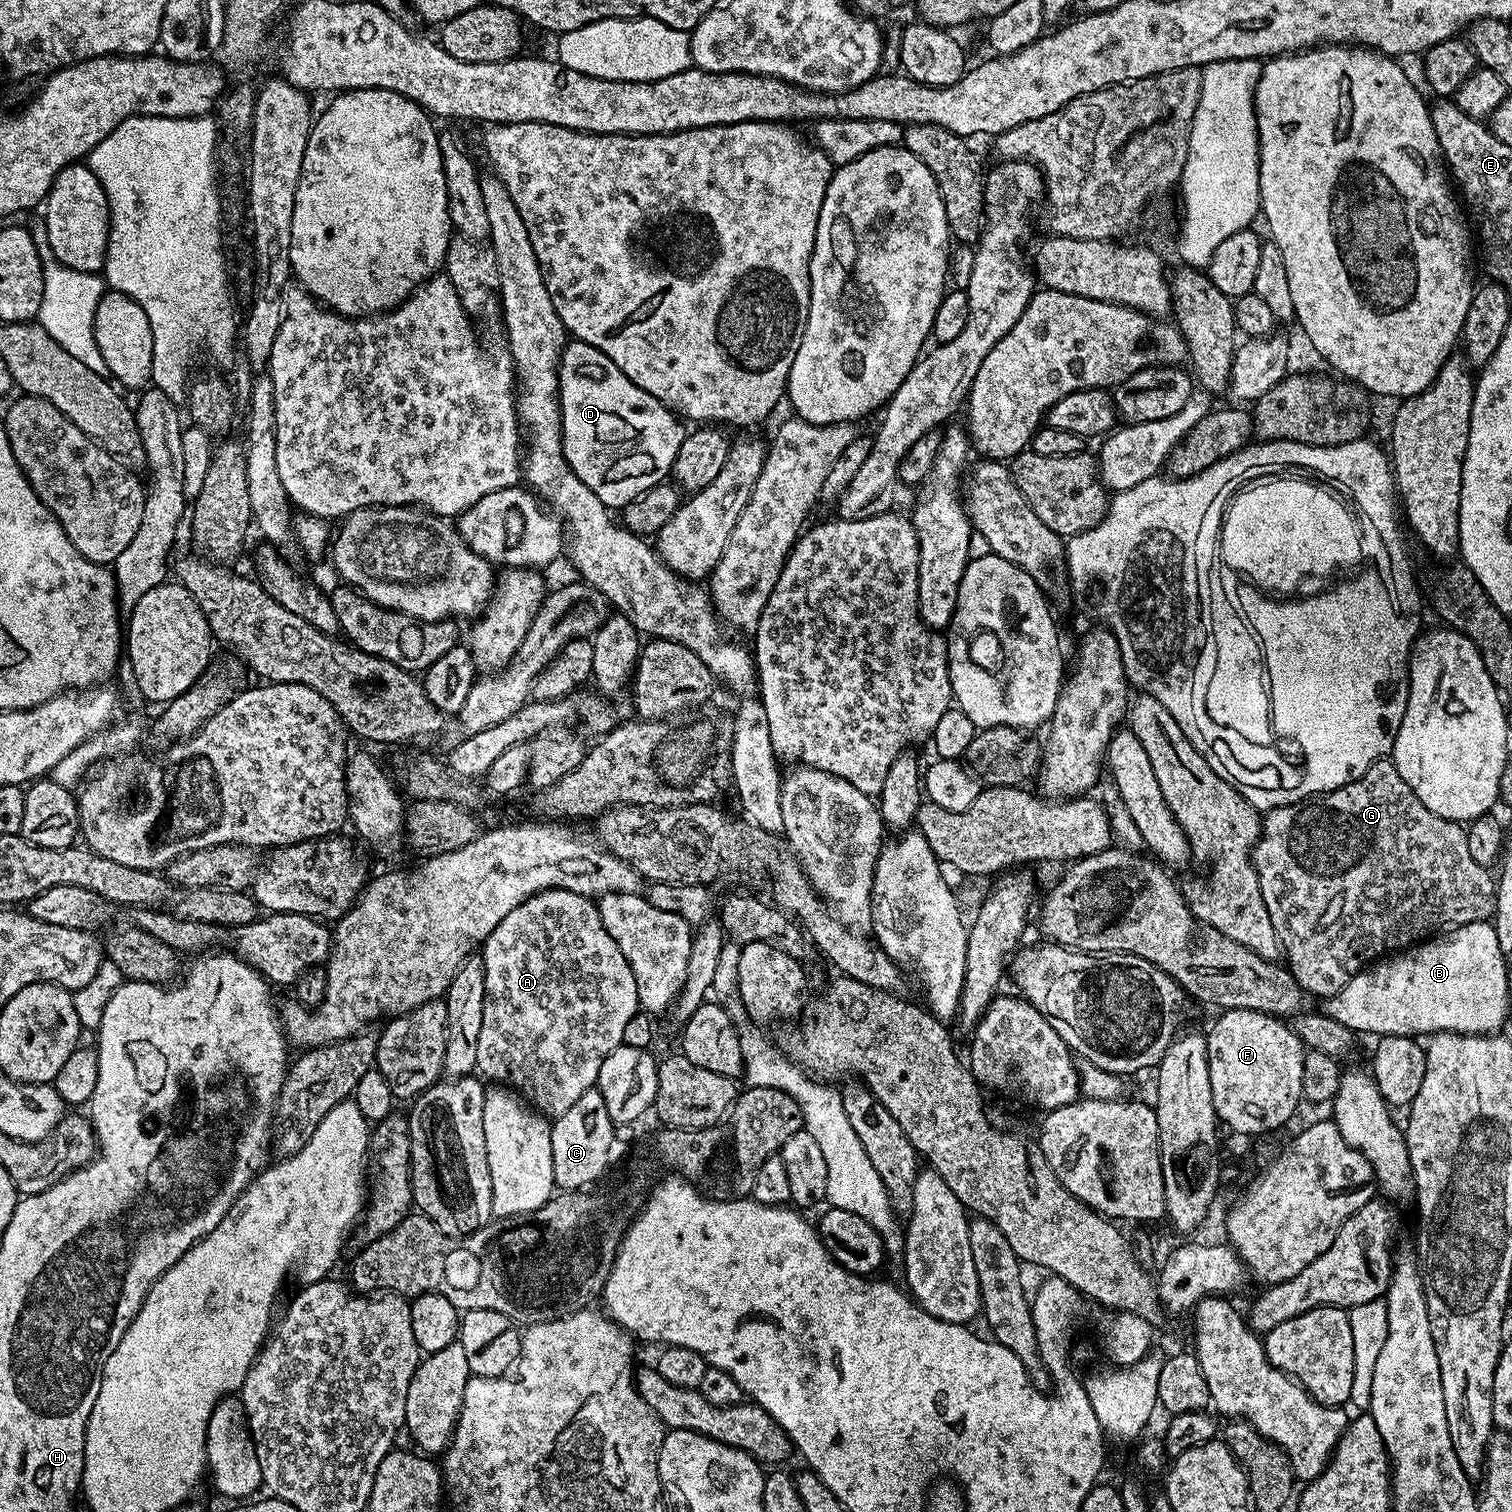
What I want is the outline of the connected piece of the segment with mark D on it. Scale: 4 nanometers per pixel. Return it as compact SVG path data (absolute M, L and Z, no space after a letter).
M577 339L565 343L564 352L560 355L560 421L562 422L562 446L566 462L574 470L574 474L582 482L586 482L586 486L594 490L594 494L598 494L600 501L610 510L620 510L624 505L638 499L644 492L660 484L671 473L672 464L678 454L678 446L682 446L686 435L686 428L683 428L685 425L681 423L675 412L671 412L665 404L658 402L658 398L646 394L646 390L634 386L634 382L630 382L630 378L626 378L626 374L622 374L622 370L618 370L618 366L614 366L610 358L606 358L606 354L602 354L594 346Z

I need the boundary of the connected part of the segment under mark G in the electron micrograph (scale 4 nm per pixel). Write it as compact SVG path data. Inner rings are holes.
M1388 758L1377 760L1370 766L1370 770L1366 770L1366 774L1362 774L1362 778L1352 780L1346 786L1265 811L1262 816L1260 841L1252 848L1252 865L1258 874L1262 902L1266 902L1266 910L1274 926L1276 941L1280 943L1283 959L1285 961L1288 959L1286 967L1298 982L1298 986L1304 989L1309 997L1330 998L1338 994L1338 990L1342 990L1342 986L1346 986L1350 978L1363 972L1373 962L1397 950L1404 950L1427 941L1437 934L1466 926L1470 922L1491 921L1496 911L1496 880L1489 869L1478 866L1478 862L1474 862L1474 857L1470 855L1470 850L1466 847L1465 825L1455 820L1435 816L1430 810L1426 810L1426 806L1418 802L1414 790L1410 790L1410 786L1402 782L1402 774L1398 774L1398 770Z

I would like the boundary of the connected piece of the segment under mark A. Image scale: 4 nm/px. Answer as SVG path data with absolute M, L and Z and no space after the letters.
M548 888L546 891L540 891L526 902L522 902L521 906L516 906L484 940L480 955L486 970L486 992L482 1010L482 1027L478 1039L478 1056L476 1056L477 1073L491 1083L518 1091L521 1097L536 1108L541 1115L552 1120L561 1117L567 1110L570 1110L571 1106L574 1106L586 1090L595 1087L602 1062L623 1043L622 1035L627 1023L640 1010L637 982L634 980L633 970L630 969L618 944L602 925L597 903L591 897L574 894L573 891L564 891L561 888Z

